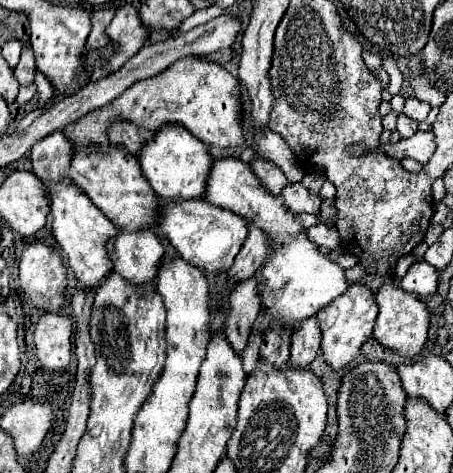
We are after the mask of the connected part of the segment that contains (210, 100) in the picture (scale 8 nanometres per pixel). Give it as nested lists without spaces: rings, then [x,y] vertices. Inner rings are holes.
[[[184,57],[160,75],[134,83],[124,91],[124,95],[120,95],[120,99],[114,99],[108,107],[100,107],[100,111],[92,111],[92,115],[84,115],[84,119],[78,119],[72,127],[64,127],[62,133],[72,147],[104,147],[110,145],[108,123],[112,123],[112,119],[128,119],[152,133],[164,125],[178,123],[206,145],[234,149],[244,143],[240,111],[240,81],[234,75],[230,75],[222,65],[208,63],[200,57]]]

